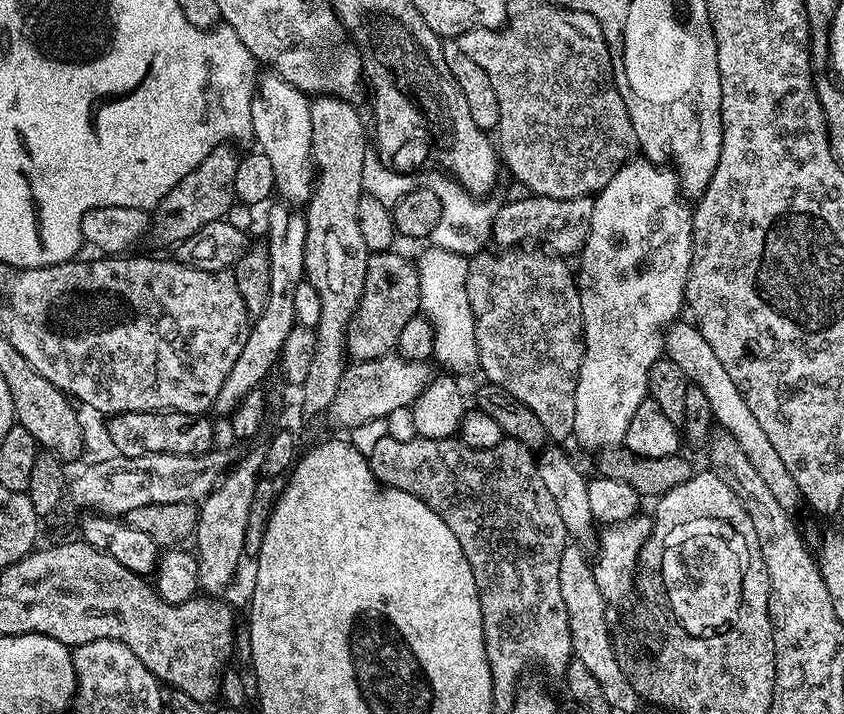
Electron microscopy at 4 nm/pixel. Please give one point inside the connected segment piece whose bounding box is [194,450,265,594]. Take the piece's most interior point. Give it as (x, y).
(219, 528)

